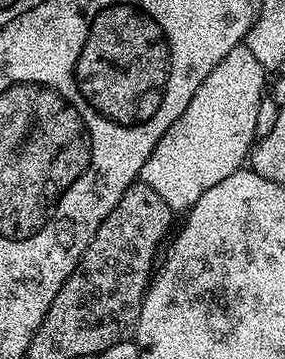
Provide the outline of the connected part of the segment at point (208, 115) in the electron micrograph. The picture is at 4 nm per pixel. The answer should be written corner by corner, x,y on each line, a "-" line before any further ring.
245,45
232,49
208,77
204,77
204,85
196,89
196,97
188,101
188,109
156,141
156,149
152,149
152,157
144,161
141,182
148,185
148,189
158,194
170,206
171,212
185,213
212,189
212,185
224,181
224,177
232,177
232,173
243,170
244,164
249,160
251,150
256,142
254,130
256,129
256,116
260,109
260,101
268,91
268,71
256,61
255,54

